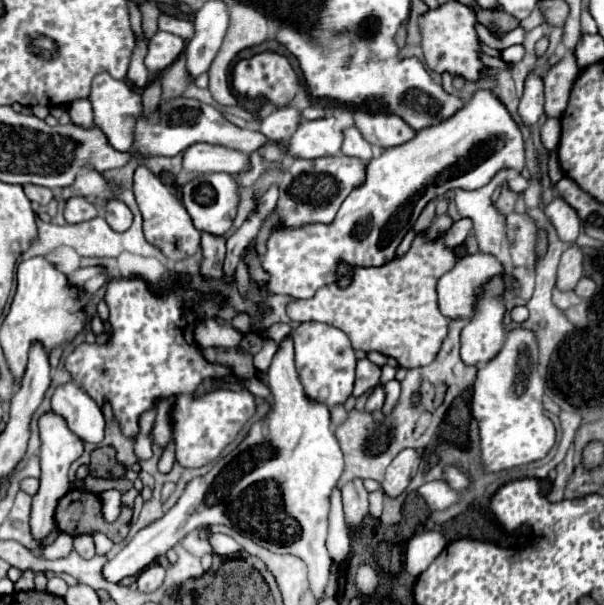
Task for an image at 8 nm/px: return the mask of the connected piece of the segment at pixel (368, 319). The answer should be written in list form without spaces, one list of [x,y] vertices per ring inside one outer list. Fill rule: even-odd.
[[[417,235],[405,257],[393,259],[387,267],[355,271],[347,291],[339,291],[339,287],[323,287],[311,299],[293,301],[287,307],[287,315],[295,323],[321,321],[333,325],[347,333],[353,349],[365,353],[379,351],[393,357],[403,369],[423,367],[435,359],[447,337],[449,319],[443,317],[437,307],[435,285],[455,263],[457,257],[443,245],[443,239],[429,243],[423,235]]]

